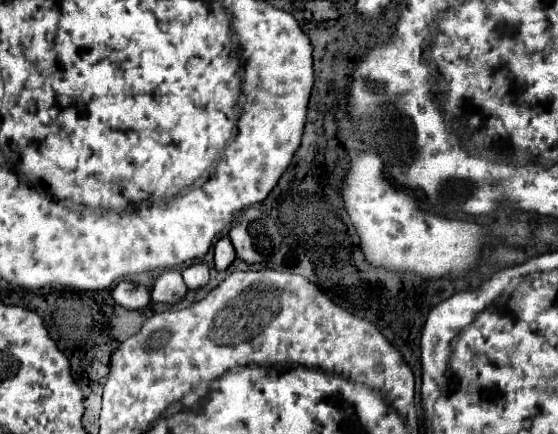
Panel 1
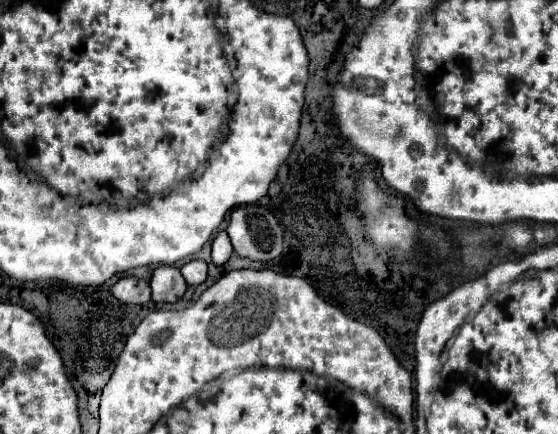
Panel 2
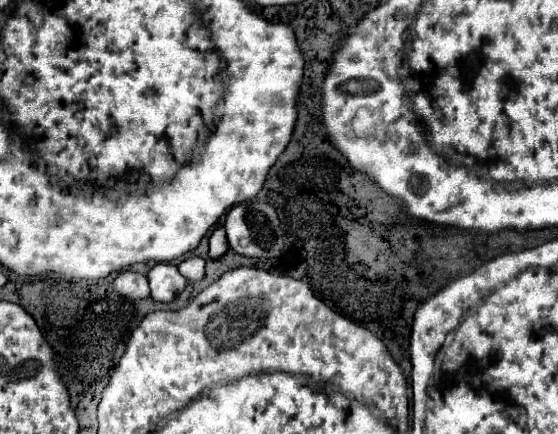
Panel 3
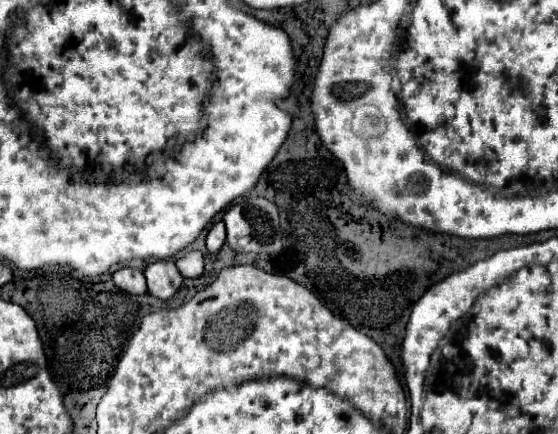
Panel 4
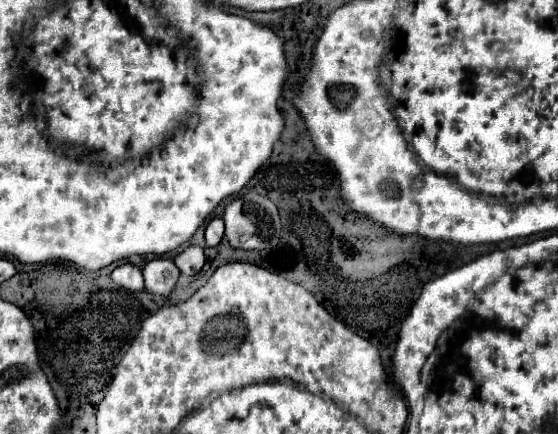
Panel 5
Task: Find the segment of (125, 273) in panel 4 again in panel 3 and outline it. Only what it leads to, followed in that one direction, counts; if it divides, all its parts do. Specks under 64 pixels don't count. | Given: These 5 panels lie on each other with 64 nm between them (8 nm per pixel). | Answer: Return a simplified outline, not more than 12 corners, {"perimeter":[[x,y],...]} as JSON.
{"perimeter":[[122,272],[114,290],[132,300],[150,296],[148,280],[136,272]]}

